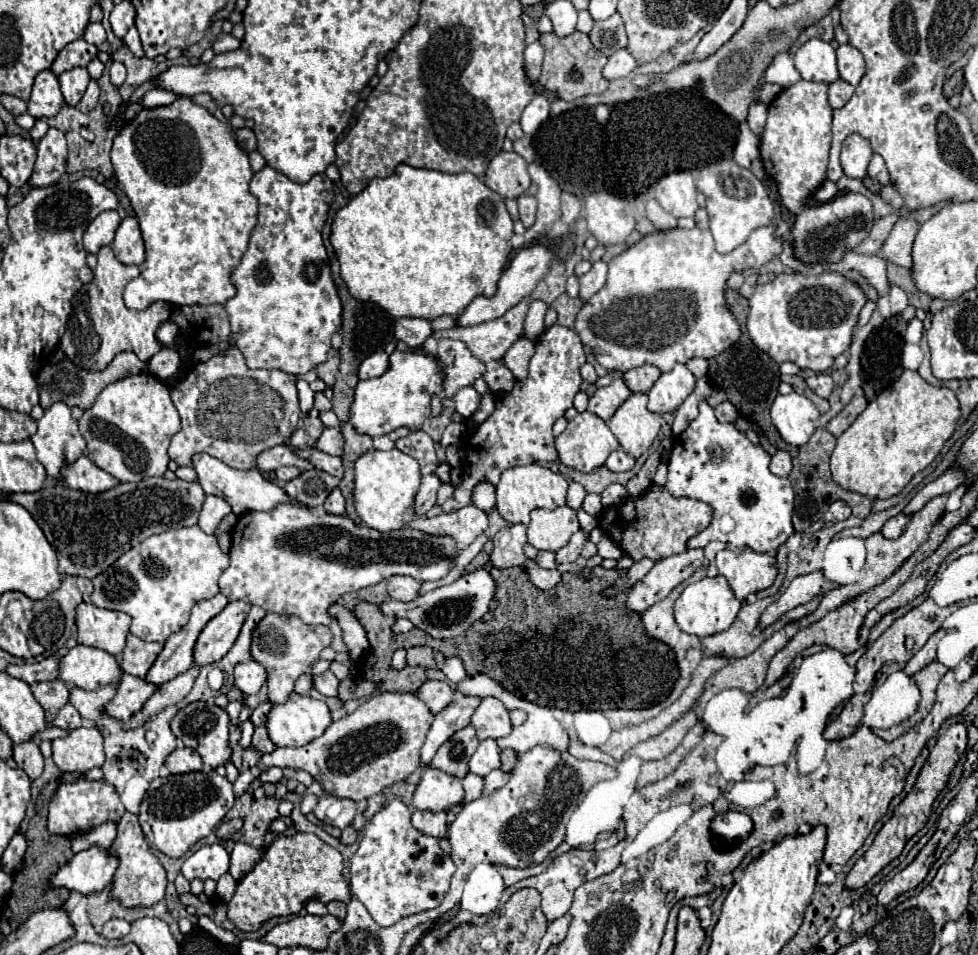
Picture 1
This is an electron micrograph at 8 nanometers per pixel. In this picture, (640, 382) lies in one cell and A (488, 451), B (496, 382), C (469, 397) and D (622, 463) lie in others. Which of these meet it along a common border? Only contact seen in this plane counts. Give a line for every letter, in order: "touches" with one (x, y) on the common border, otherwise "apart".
A: apart
B: apart
C: apart
D: apart

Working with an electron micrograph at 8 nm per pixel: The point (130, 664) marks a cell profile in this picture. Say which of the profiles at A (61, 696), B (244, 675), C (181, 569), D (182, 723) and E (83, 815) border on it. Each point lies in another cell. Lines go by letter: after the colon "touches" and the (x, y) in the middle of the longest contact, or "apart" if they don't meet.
A: apart
B: apart
C: touches (143, 639)
D: apart
E: apart

